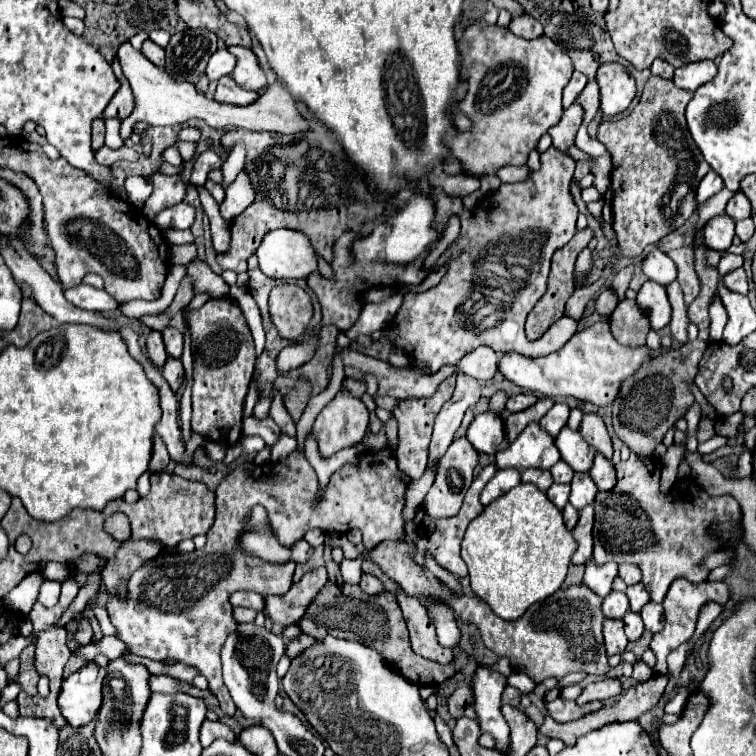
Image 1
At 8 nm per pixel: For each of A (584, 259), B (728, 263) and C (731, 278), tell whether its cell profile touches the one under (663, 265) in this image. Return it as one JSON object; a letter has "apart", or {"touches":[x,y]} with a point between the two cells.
{"A":"apart","B":"apart","C":"apart"}

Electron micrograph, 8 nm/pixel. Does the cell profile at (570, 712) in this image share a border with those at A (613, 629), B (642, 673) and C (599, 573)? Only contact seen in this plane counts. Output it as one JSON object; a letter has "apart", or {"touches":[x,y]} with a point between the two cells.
{"A":"apart","B":"apart","C":"apart"}

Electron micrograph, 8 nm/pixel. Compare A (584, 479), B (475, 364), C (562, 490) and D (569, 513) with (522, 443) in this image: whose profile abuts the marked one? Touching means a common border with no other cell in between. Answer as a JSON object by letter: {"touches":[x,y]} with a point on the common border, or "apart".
{"A":"apart","B":"apart","C":"apart","D":"apart"}

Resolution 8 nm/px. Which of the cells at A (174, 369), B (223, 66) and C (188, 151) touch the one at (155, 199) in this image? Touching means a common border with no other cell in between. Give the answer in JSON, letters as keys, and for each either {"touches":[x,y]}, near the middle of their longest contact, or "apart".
{"A":"apart","B":"apart","C":"apart"}

